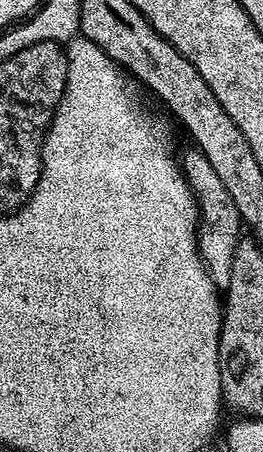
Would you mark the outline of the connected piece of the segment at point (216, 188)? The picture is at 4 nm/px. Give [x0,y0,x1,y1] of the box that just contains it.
[179,149,243,289]

